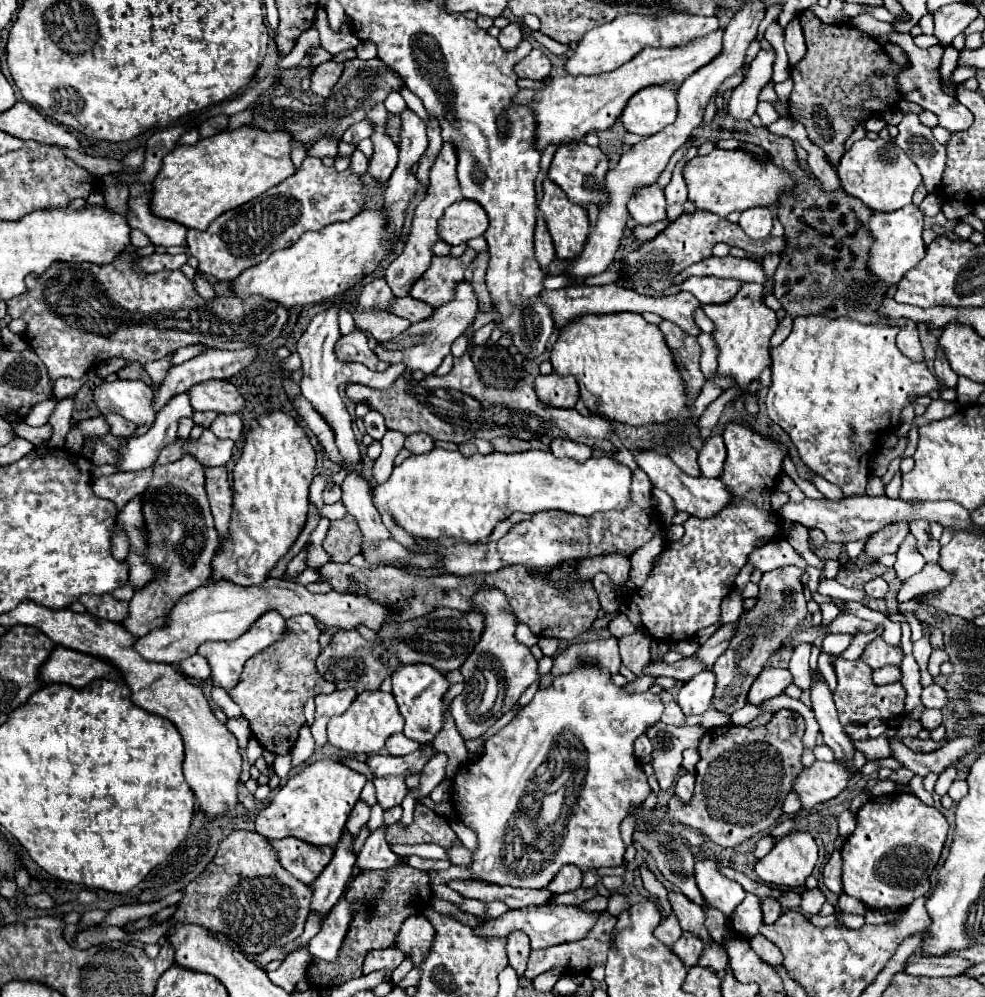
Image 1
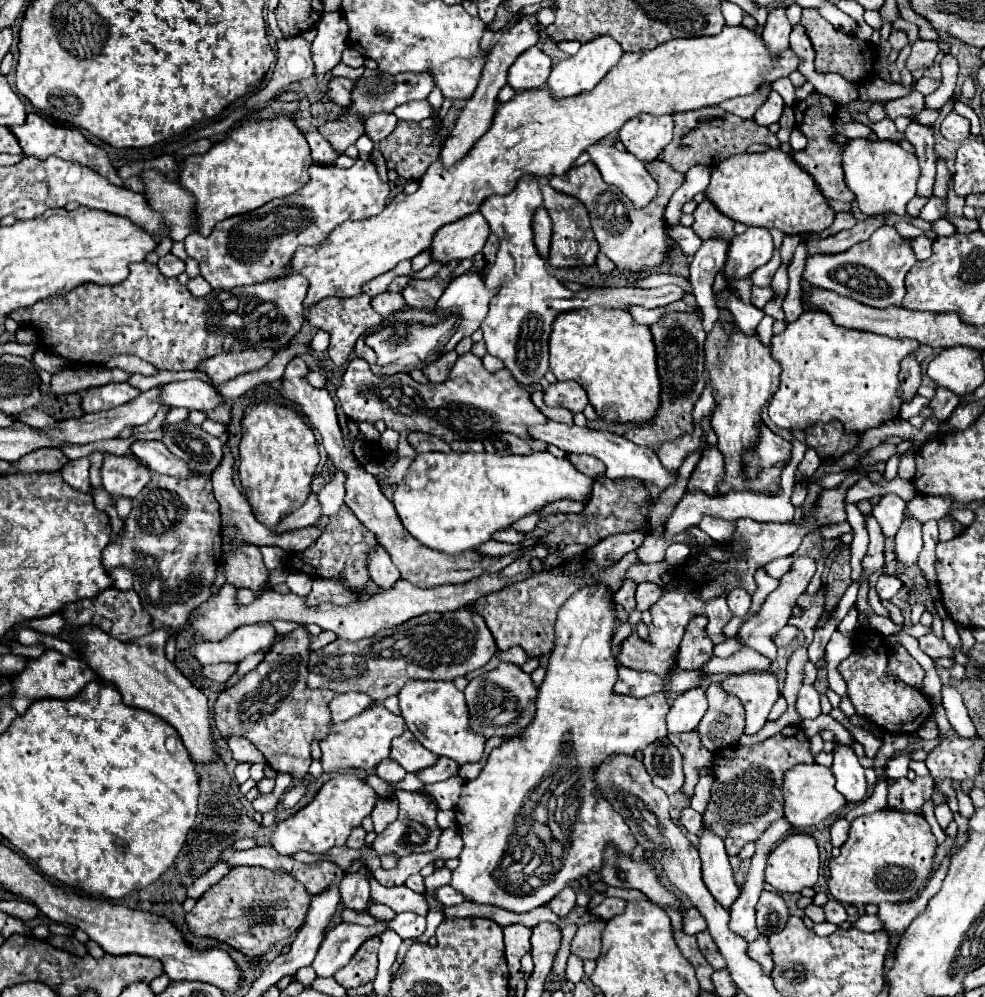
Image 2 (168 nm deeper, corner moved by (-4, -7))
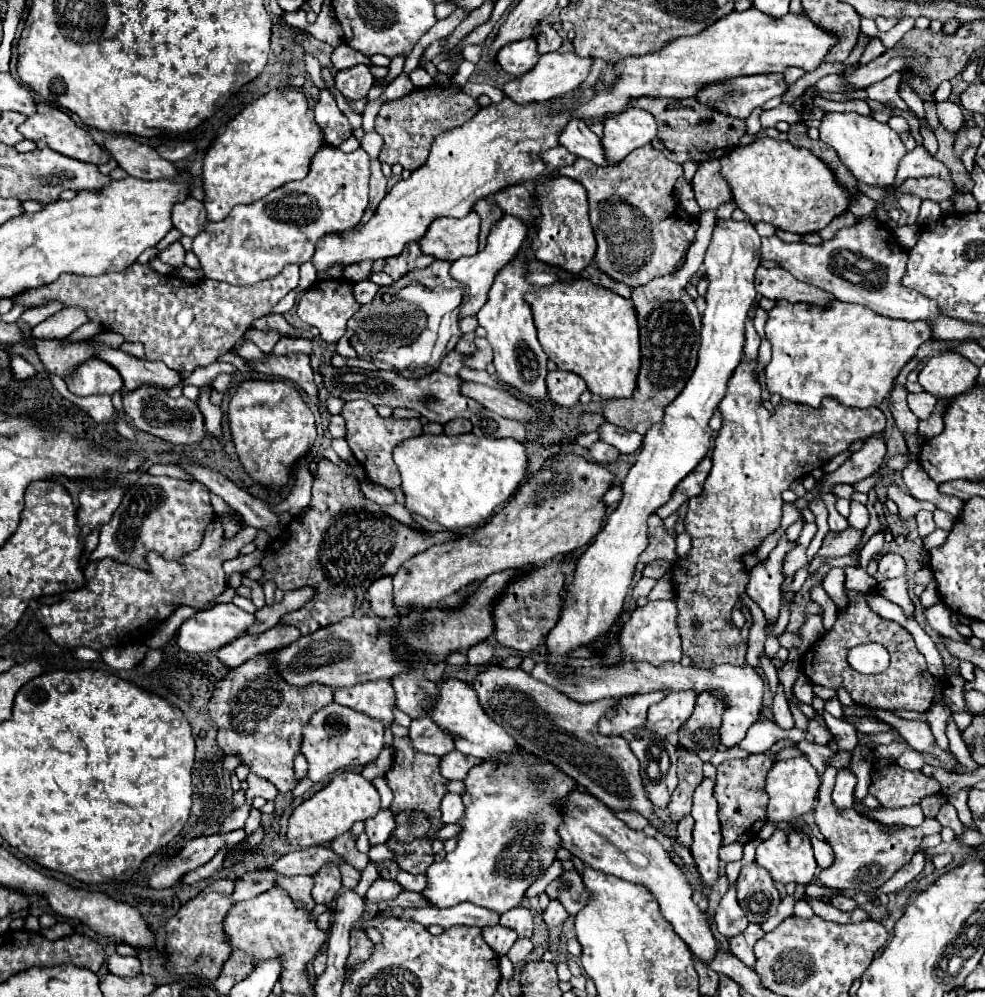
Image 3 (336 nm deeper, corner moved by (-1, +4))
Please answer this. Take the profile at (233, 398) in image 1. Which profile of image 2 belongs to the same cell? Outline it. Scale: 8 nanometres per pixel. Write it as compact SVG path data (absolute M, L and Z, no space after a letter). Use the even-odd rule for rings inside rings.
M183 380L183 382L165 384L161 392L161 402L171 406L181 406L187 410L209 412L225 404L225 398L217 392L215 386L203 380Z

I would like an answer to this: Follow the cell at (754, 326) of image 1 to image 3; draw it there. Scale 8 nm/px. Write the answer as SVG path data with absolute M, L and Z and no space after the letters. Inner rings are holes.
M742 361L740 367L736 367L736 373L732 373L730 381L728 381L728 391L726 391L726 397L722 399L722 403L718 405L720 411L722 411L722 417L724 417L724 425L722 429L718 431L716 439L714 439L714 453L712 453L712 469L710 469L710 475L704 483L704 491L698 495L698 497L692 497L688 501L688 513L686 513L686 519L684 519L684 527L686 527L686 533L692 537L692 549L686 553L686 557L678 557L672 571L678 573L678 575L672 575L672 583L674 583L674 591L676 591L676 605L678 605L678 633L680 633L680 639L682 639L682 653L686 657L692 659L692 665L694 667L702 667L702 669L710 669L712 665L718 665L718 663L732 663L732 665L744 665L746 663L746 639L740 635L740 629L732 623L732 609L734 605L746 595L746 585L748 585L748 579L750 579L750 573L744 569L742 565L742 557L744 555L750 555L754 551L758 551L758 547L762 545L762 541L776 533L780 529L780 519L782 519L782 491L786 491L790 487L792 481L804 477L804 475L810 475L814 469L820 469L824 467L832 457L836 457L838 453L846 451L850 447L852 441L858 441L858 439L866 439L874 433L882 433L884 431L884 425L886 425L886 417L884 413L876 407L876 409L852 409L852 407L844 407L844 405L838 405L838 401L832 401L830 397L826 397L822 401L822 405L818 409L812 409L812 407L804 404L792 403L786 399L781 400L780 406L777 407L774 413L764 409L762 407L762 399L760 399L760 383L758 383L758 377L754 375L754 367L756 367L756 361Z

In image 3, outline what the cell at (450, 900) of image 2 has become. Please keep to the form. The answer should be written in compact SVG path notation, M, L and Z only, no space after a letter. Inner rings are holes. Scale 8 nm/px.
M398 871L396 883L400 883L400 887L404 891L422 891L426 887L426 877L424 875L410 875L410 873Z

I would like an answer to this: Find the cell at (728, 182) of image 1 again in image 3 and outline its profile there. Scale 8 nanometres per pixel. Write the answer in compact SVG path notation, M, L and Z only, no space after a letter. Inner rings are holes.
M756 139L746 147L736 147L720 159L722 175L730 183L734 201L752 223L764 221L776 229L796 235L818 233L834 217L848 211L854 195L850 195L838 181L832 169L816 159L814 153L798 149L788 141Z

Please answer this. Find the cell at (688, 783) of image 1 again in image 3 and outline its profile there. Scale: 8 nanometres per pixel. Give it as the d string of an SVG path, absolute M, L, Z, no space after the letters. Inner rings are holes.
M688 815L686 819L682 819L676 827L676 839L680 845L684 845L686 849L690 849L692 845L692 825L694 825L694 819Z

